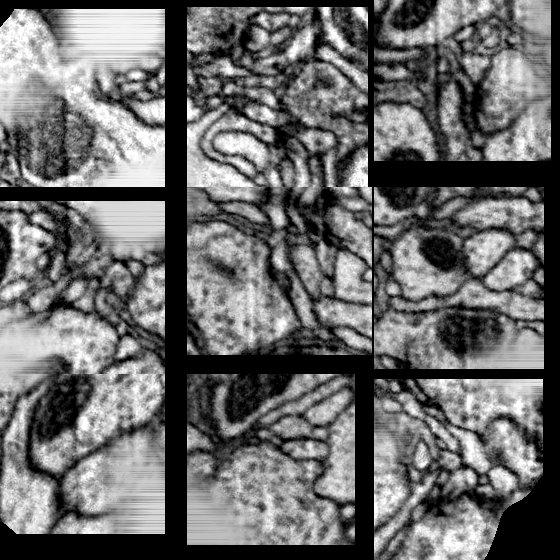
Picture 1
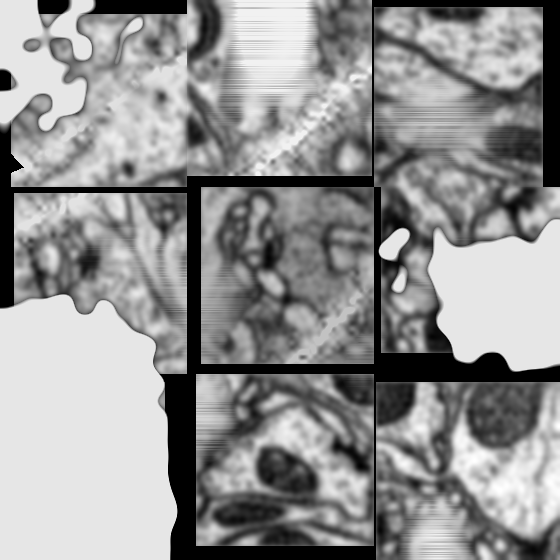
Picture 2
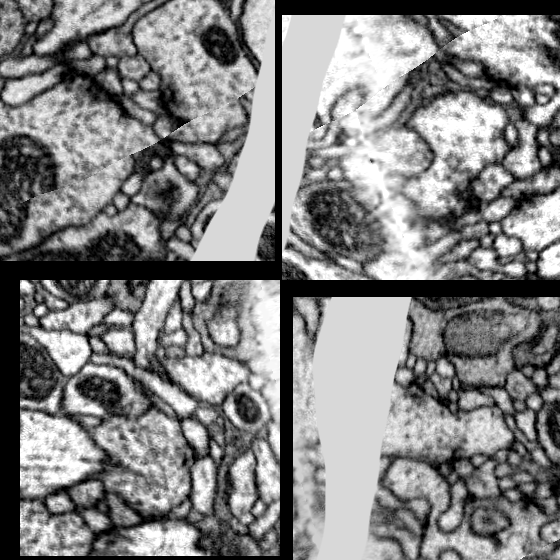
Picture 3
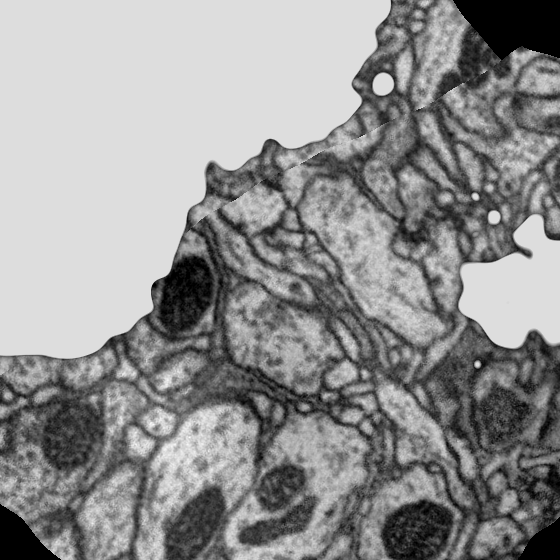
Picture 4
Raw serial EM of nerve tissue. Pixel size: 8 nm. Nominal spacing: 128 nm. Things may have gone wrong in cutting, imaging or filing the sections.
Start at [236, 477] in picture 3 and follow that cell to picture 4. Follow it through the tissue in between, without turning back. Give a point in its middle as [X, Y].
[344, 372]

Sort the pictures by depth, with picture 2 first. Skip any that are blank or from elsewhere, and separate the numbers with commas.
2, 1, 4, 3

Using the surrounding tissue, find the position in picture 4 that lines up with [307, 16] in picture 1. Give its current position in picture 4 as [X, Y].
[542, 156]

